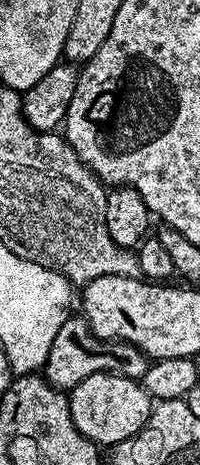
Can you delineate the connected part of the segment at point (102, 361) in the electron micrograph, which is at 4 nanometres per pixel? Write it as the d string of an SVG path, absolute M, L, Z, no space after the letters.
M69 315L66 323L58 330L58 335L50 346L50 355L42 370L43 376L55 389L71 391L82 379L90 379L90 375L113 373L131 381L140 381L146 375L150 358L138 347L125 341L107 341L98 335L88 325L82 315Z

